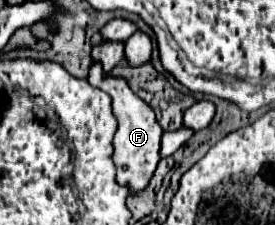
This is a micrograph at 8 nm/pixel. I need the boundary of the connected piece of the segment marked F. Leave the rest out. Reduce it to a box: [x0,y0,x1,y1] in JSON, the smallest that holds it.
[99,77,163,195]

